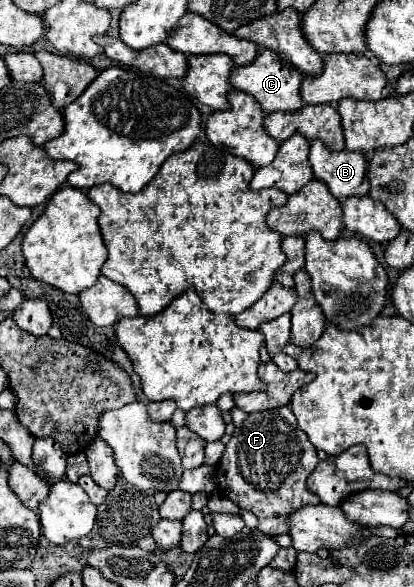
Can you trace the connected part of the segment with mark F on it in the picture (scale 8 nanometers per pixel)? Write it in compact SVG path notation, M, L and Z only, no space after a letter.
M281 406L275 410L265 412L253 412L249 414L239 426L235 426L235 432L231 440L225 446L225 452L217 464L217 482L223 496L233 500L241 510L249 510L259 518L259 530L269 536L287 534L287 514L307 506L307 504L319 504L319 496L311 494L305 486L307 476L317 468L319 458L315 446L307 440L307 434L299 430L297 420L289 406Z

